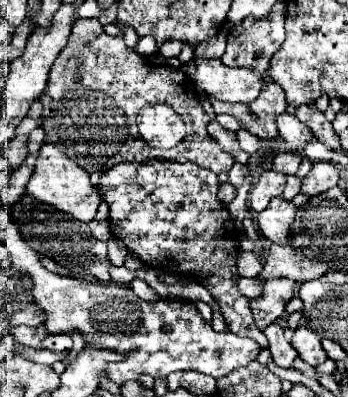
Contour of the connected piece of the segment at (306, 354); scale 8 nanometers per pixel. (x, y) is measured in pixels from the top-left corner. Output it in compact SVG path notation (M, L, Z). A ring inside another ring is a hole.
M298 327L292 337L292 347L298 351L298 357L312 367L326 361L326 351L322 349L320 337L312 329Z

